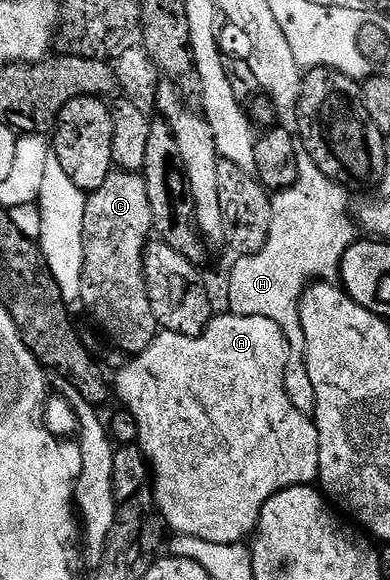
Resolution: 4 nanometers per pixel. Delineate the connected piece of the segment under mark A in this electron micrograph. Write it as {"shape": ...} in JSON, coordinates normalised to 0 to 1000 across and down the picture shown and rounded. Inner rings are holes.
{"shape":[[[592,538],[546,547],[528,567],[508,579],[467,579],[433,569],[403,574],[400,584],[362,610],[346,612],[308,638],[292,659],[292,679],[310,686],[315,705],[354,724],[354,764],[359,776],[385,798],[385,817],[395,826],[400,874],[421,893],[421,905],[451,921],[497,924],[508,931],[538,931],[538,938],[600,938],[626,934],[654,916],[672,876],[692,855],[723,848],[746,838],[785,838],[808,833],[821,822],[815,800],[815,745],[810,729],[792,716],[764,710],[749,695],[751,681],[728,662],[733,648],[733,621],[738,595],[723,579],[723,566],[703,559],[703,552],[682,552],[682,545],[621,545]]]}

